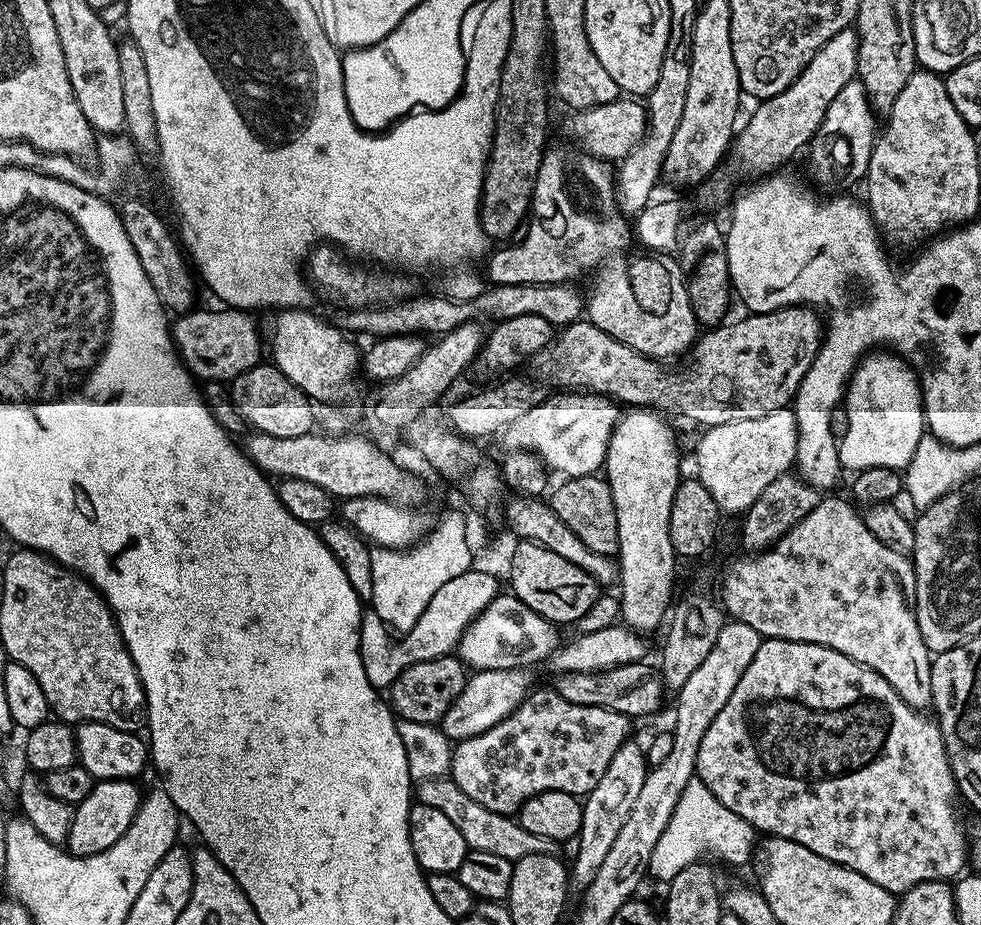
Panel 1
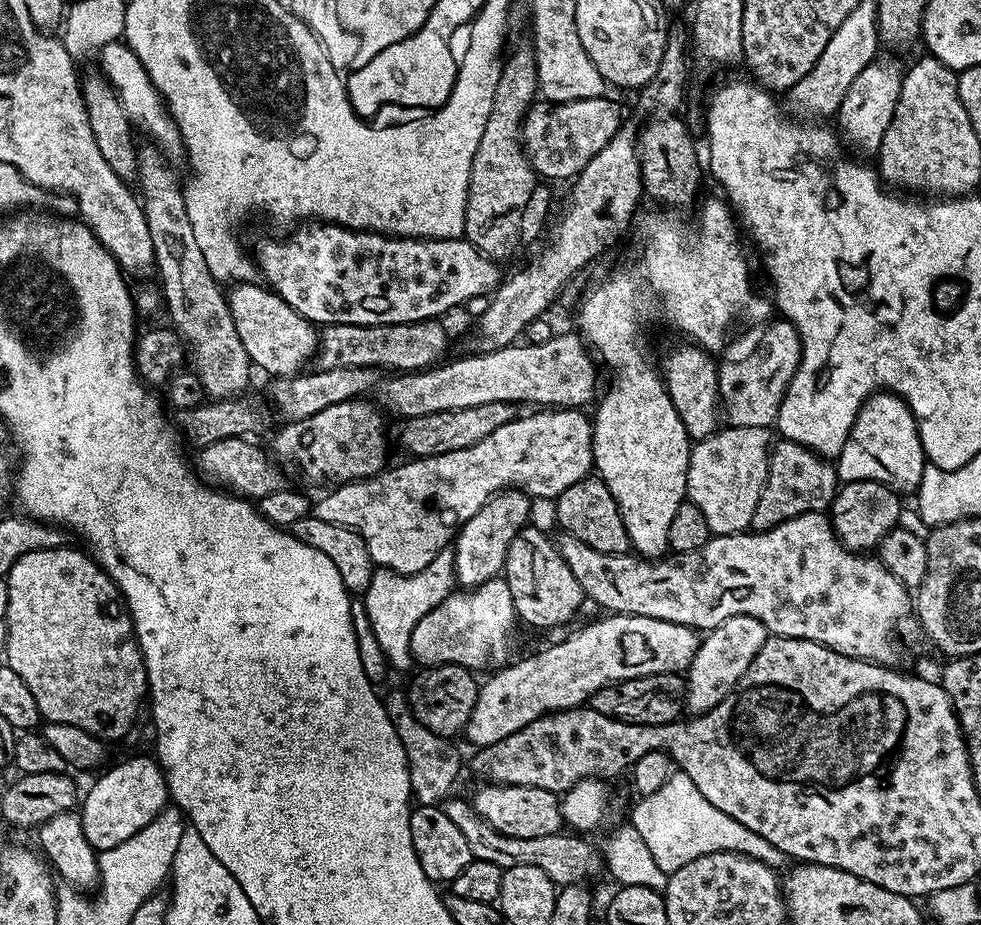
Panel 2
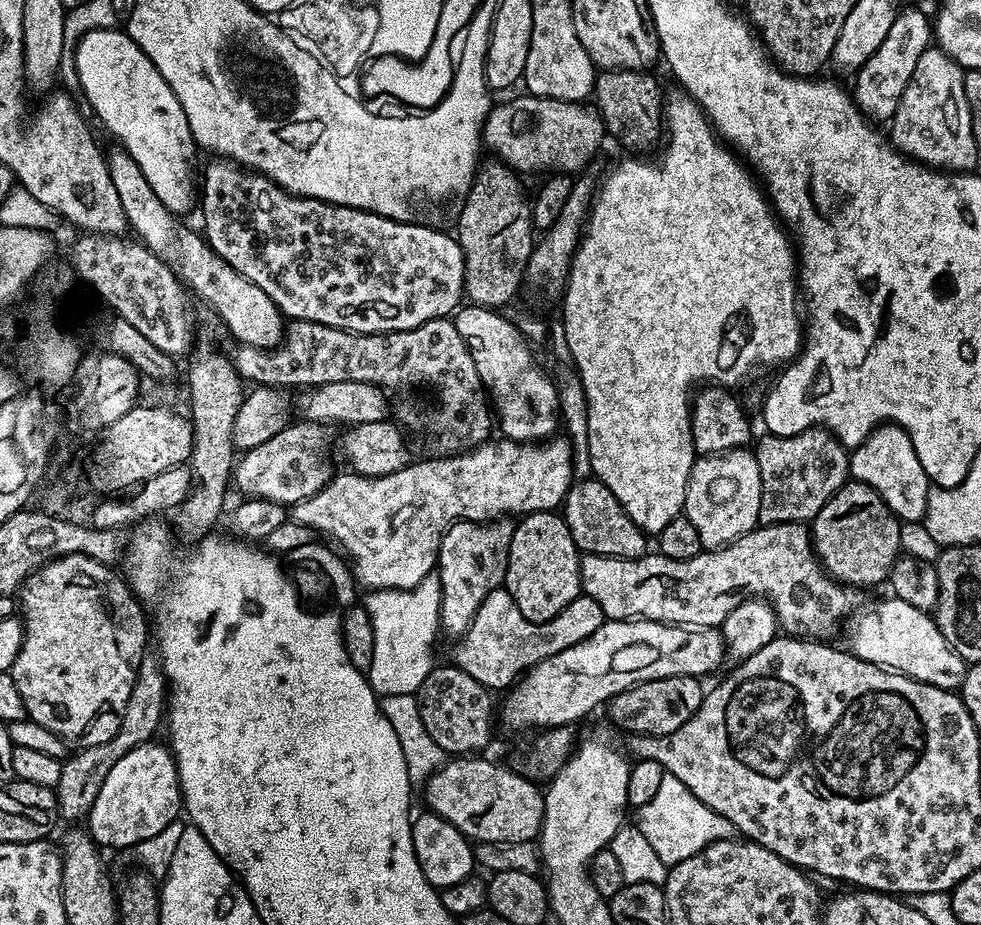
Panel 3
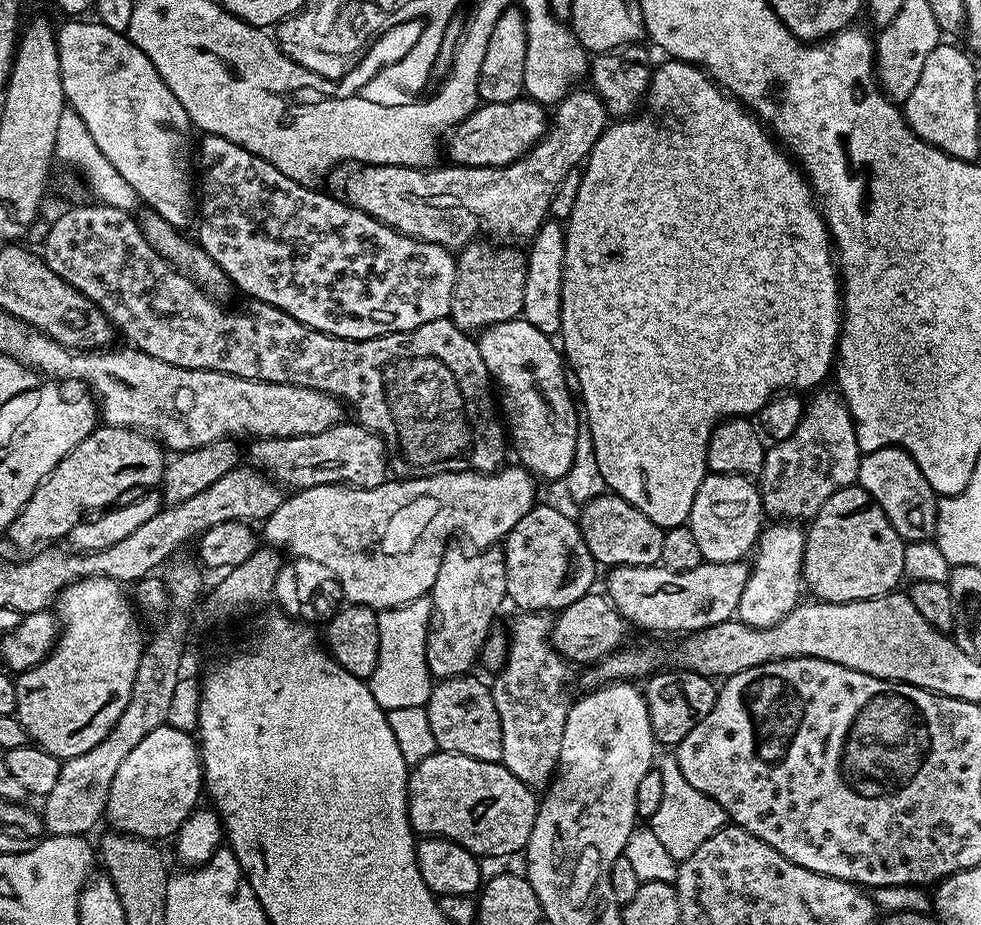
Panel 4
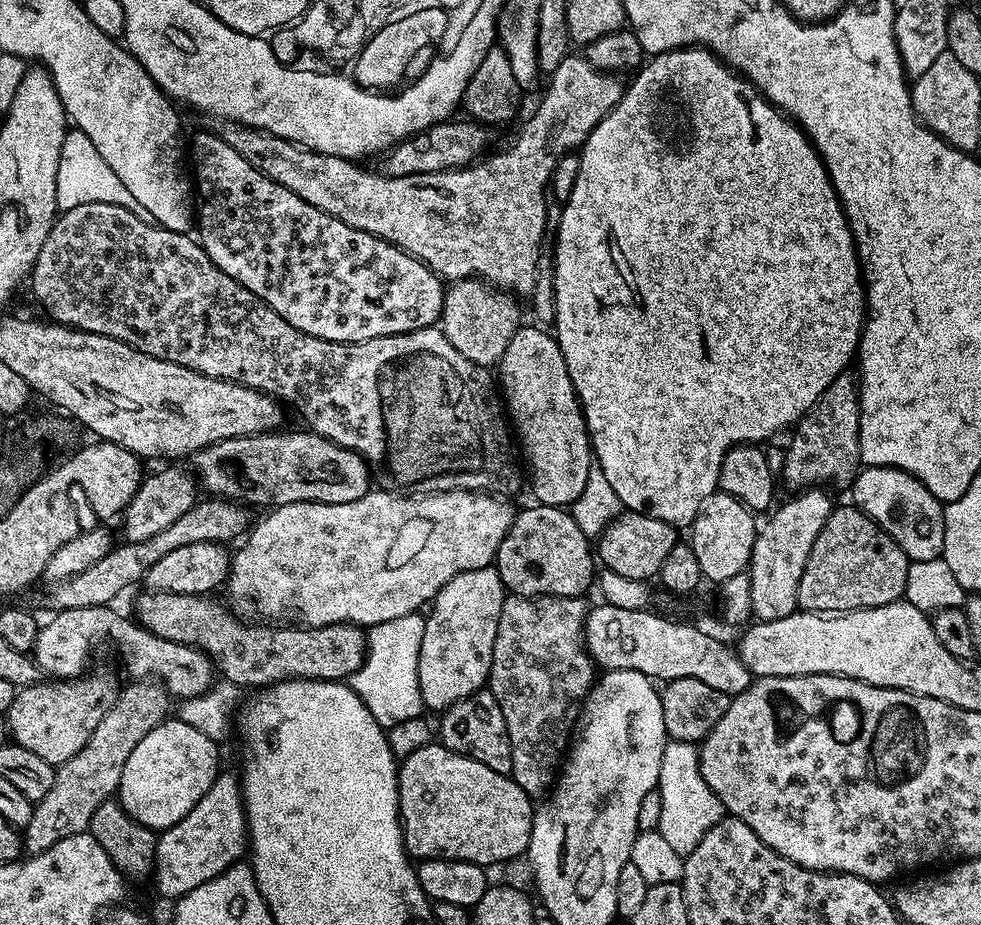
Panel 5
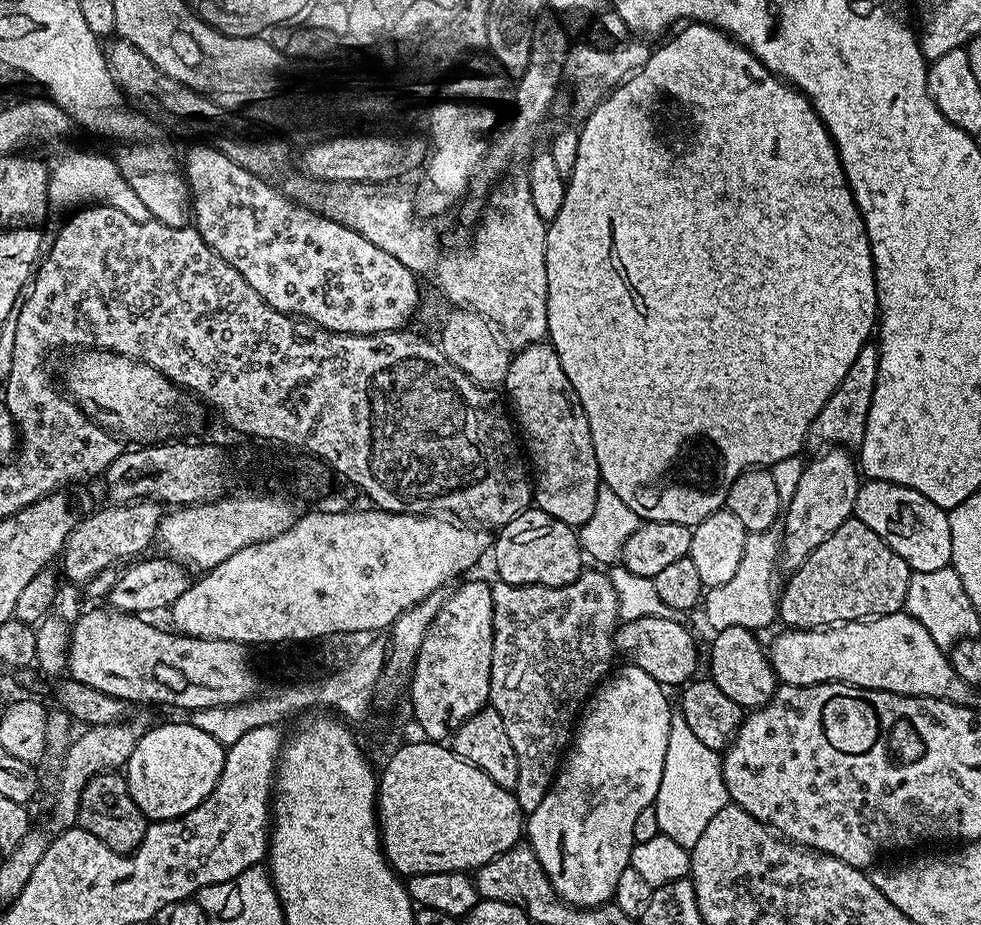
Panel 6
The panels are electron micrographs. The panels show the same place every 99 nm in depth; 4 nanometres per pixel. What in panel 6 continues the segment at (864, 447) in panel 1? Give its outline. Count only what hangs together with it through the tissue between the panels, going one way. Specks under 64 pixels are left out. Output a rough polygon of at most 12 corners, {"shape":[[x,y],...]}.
{"shape":[[865,479],[854,516],[913,572],[952,563],[948,512]]}

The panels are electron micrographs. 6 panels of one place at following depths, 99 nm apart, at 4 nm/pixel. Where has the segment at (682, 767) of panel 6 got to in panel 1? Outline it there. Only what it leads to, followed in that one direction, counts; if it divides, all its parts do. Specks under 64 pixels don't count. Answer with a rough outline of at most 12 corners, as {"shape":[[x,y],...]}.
{"shape":[[686,782],[647,875],[673,880],[713,852],[753,859],[756,829]]}

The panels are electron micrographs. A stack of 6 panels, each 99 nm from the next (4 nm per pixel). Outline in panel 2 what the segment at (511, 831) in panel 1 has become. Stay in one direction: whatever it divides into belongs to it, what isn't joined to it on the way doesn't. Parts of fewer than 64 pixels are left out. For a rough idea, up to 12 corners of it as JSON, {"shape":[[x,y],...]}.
{"shape":[[467,799],[443,801],[473,857],[499,868],[534,865],[559,887],[606,865],[578,834],[510,838]]}

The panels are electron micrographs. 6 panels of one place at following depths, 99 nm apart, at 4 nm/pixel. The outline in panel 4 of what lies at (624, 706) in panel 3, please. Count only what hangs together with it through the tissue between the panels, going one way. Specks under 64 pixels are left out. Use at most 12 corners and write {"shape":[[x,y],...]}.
{"shape":[[661,670],[642,691],[652,733],[675,746],[714,710],[697,672]]}

